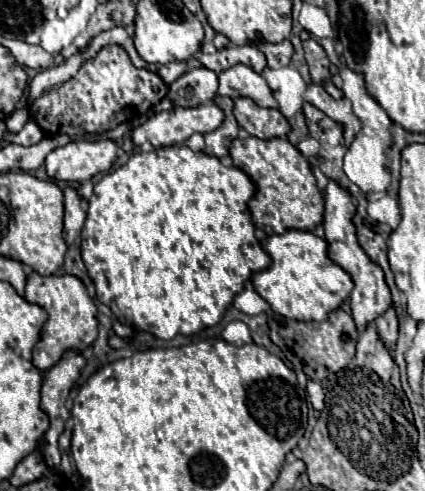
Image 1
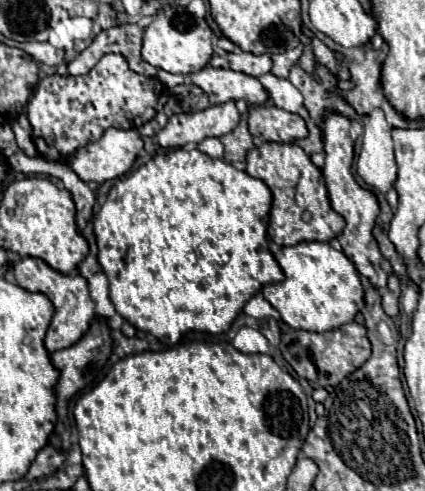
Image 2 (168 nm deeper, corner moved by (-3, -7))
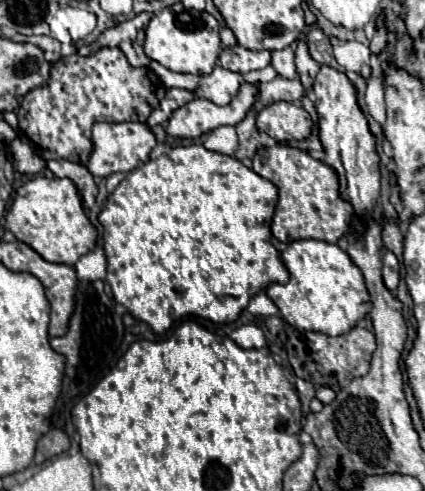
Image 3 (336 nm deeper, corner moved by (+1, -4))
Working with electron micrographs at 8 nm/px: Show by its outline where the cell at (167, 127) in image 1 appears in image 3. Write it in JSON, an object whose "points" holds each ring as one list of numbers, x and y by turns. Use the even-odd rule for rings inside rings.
{"points":[[242,84,240,92,226,106,216,106,204,98,194,98,190,104,172,112,166,122,166,134,176,138,198,138,218,126,234,126,246,116,254,100,254,84]]}

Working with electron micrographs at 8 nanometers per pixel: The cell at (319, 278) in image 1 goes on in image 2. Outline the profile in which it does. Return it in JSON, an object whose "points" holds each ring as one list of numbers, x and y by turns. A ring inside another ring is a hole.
{"points":[[298,243,292,247,282,247,276,253,286,279,282,283,266,285,262,289,266,301,280,313,284,323,292,329,304,331,332,331,342,323,354,321,360,305,364,303,364,287,354,263,336,251,330,243]]}

